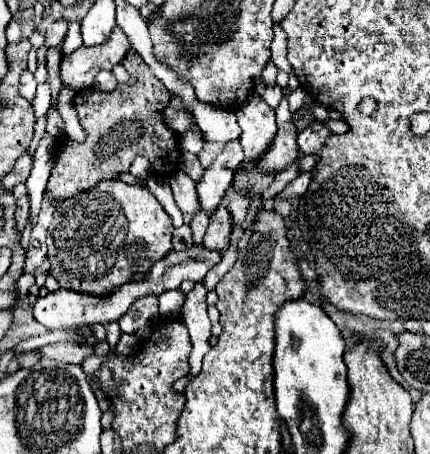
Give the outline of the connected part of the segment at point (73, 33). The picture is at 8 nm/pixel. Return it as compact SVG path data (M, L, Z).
M71 23L71 25L69 25L69 31L67 31L67 37L65 37L65 41L63 41L61 53L63 53L63 55L69 55L69 53L73 53L75 49L79 49L81 45L83 45L83 41L80 24Z

